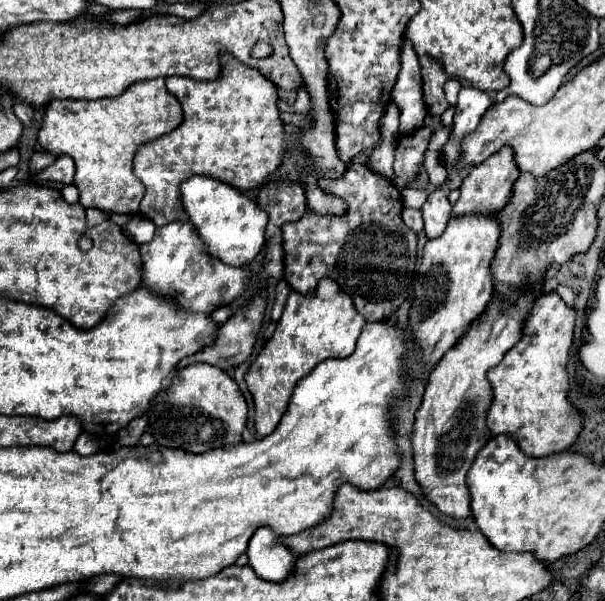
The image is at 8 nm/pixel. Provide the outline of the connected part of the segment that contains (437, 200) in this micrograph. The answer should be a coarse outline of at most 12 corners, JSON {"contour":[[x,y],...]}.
{"contour":[[443,188],[423,204],[427,238],[443,234],[453,206]]}

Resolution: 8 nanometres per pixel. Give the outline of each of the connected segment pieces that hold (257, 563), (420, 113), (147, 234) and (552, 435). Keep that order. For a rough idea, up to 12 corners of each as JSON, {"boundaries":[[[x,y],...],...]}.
{"boundaries":[[[267,526],[249,540],[249,566],[271,582],[299,560]],[[405,40],[401,72],[391,92],[399,132],[405,136],[423,126],[421,66]],[[141,214],[125,224],[137,244],[153,240],[155,224]],[[537,298],[523,338],[487,372],[493,436],[527,456],[573,446],[575,310]]]}

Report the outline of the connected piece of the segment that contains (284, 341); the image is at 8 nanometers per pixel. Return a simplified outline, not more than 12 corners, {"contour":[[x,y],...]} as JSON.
{"contour":[[325,278],[291,292],[245,380],[271,434],[301,378],[355,350],[365,318]]}

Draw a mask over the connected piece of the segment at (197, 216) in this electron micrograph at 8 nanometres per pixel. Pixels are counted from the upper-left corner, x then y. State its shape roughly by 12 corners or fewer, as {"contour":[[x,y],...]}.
{"contour":[[211,176],[181,184],[209,252],[249,264],[269,214]]}

